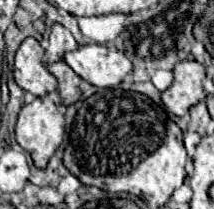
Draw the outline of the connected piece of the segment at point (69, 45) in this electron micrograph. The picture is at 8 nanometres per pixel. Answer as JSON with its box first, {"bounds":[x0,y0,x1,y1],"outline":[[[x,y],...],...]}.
{"bounds":[45,23,77,63],"outline":[[[55,23],[53,29],[51,29],[51,37],[49,37],[49,47],[45,51],[45,63],[55,63],[55,61],[61,61],[63,55],[67,51],[73,51],[77,49],[77,41],[73,39],[71,31],[67,31],[63,25]]]}

